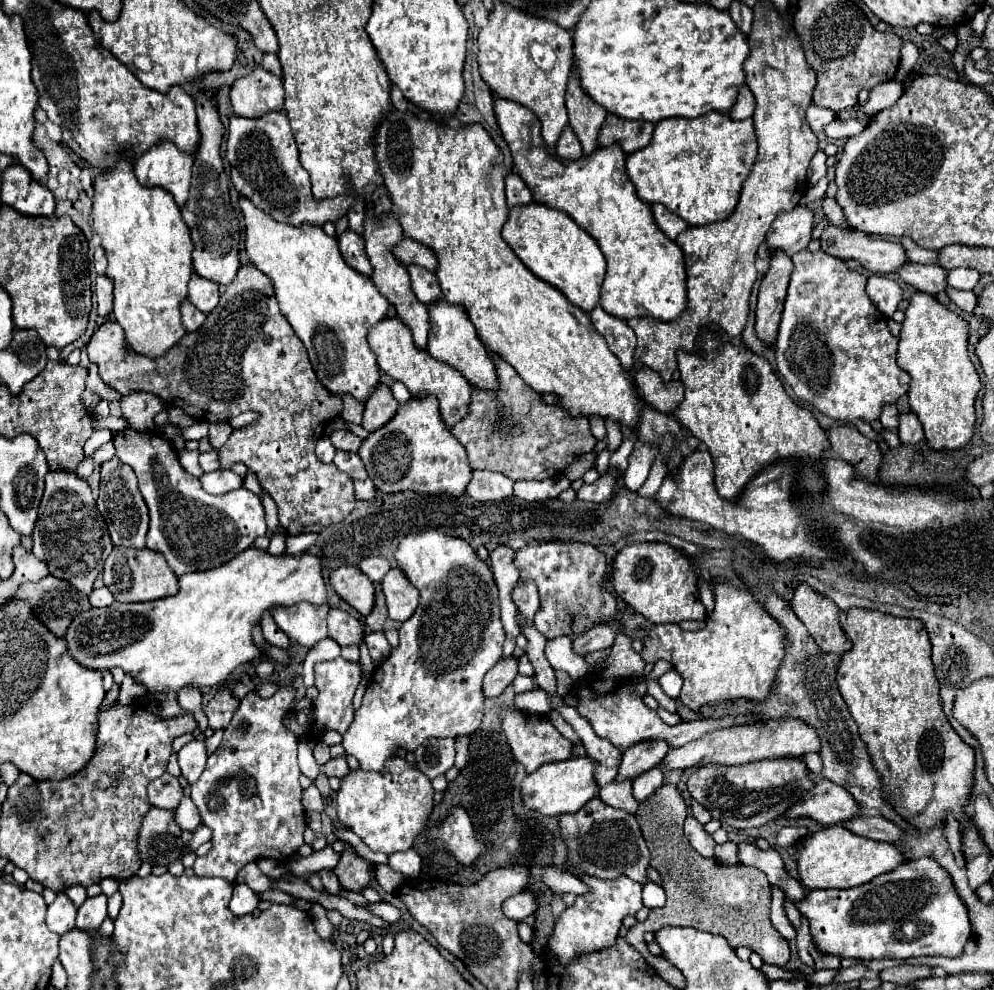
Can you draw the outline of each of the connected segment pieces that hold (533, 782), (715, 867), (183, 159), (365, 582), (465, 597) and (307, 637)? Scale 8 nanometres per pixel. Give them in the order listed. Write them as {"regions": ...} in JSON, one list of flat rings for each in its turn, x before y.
{"regions":[[[570,757,564,761,544,763,534,773,526,775,522,783,522,797,526,807,540,811,542,815,564,815,580,811,592,797,598,795,600,787,594,779,596,761,588,757]],[[662,785,652,793,636,811,638,825,650,849,650,867,654,867,664,881,666,905,652,909,644,923,628,929,624,935,638,951,644,949,644,933,658,931,660,927,694,927,712,935,728,939,730,947,750,947,764,963,784,967,790,959,788,941,772,927,770,921,770,883,766,875,756,867,744,865,720,865,716,859,704,859,698,855,684,837,682,823,686,819,688,805,676,785]],[[160,141,158,145,150,147,150,151,142,153,136,159,136,177,146,187,162,187,174,195,174,201,182,207,188,199,190,179,192,179,192,153,180,151,172,141]],[[340,567,332,571,330,583,336,593,364,617,372,611,376,599,374,583,358,567]],[[440,531,408,535,398,543,394,559,406,573,408,581,420,591,420,605,414,615,402,623,400,645,394,647,390,657,374,671,362,705,354,713,354,723,342,735,346,755,354,755,364,771,382,771,384,761,396,755,398,747,416,749,430,737,458,737,474,733,484,717,486,697,482,691,482,679,502,657,502,643,506,639,500,621,498,587,492,571,464,539,456,539]],[[298,603,292,607,274,609,272,617,276,625,290,637,290,641,312,647,314,643,328,637,326,613,328,613,328,605]]]}

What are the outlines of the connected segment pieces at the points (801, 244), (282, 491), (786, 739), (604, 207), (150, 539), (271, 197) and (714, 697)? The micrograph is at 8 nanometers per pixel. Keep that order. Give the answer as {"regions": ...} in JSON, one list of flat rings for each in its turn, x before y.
{"regions":[[[796,205,792,211,788,213,780,213,768,235,766,235,766,243,768,247,774,249,782,249,786,255,794,255,800,249,806,249,806,245,812,239,812,227,814,227,814,211,806,205]],[[242,265,232,283,220,285,220,303,208,313,204,327,200,327,200,331,186,333,178,347,172,347,160,359,130,351,124,331,116,321,104,321,92,335,86,349,90,361,98,365,102,381,120,395,126,395,132,389,150,391,162,397,168,407,180,407,190,417,208,423,228,423,240,413,256,411,260,419,254,425,232,431,230,439,220,447,220,465,222,469,230,469,240,461,256,473,262,489,276,501,280,525,286,533,320,533,324,527,346,519,354,509,356,499,352,479,334,465,324,465,318,461,314,453,316,441,324,437,328,421,342,413,342,399,328,395,320,379,316,379,306,347,300,343,298,335,278,309,272,281,254,265]],[[772,719,764,723,752,723,752,725,742,725,742,727,728,727,728,729,718,729,712,731,698,741,692,741,684,747,670,749,664,763,670,769,688,769,692,765,708,765,708,763,718,763,718,765,744,765,752,761,762,761,762,759,778,759,786,755,806,755,806,753,820,753,820,737,808,723,800,723,800,719,784,719,784,723,772,723]],[[494,97,494,115,502,131,502,137,512,151,516,171,526,181,534,201,568,213,580,225,580,229,584,229,590,237,596,239,598,247,602,249,606,257,606,277,600,291,600,307,614,317,626,319,632,317,654,317,660,321,676,319,686,307,684,255,682,249,672,239,668,239,660,231,660,227,656,227,656,221,652,219,652,207,638,199,636,189,632,185,626,187,628,185,628,175,624,167,626,155,624,151,620,151,620,145,614,143,612,147,598,147,592,155,584,155,580,159,560,159,556,155,556,149,544,143,540,135,540,121,532,111,514,101]],[[128,429,116,433,112,441,120,461,134,469,140,493,150,509,146,547,160,551,178,577,198,569,220,567,240,551,248,549,256,537,266,533,264,507,258,495,254,495,246,487,240,487,222,497,208,495,202,489,200,479,186,473,186,469,180,465,178,453,170,445,170,441,166,441,158,433,138,433]],[[286,109,270,111,254,119,232,115,228,127,226,157,232,165,232,183,238,193,248,197,256,207,260,207,280,223,296,227,302,223,334,223,336,219,346,215,348,207,354,203,352,193,330,199,314,199,310,189,310,175,300,165,300,155,290,131]],[[716,583,714,593,716,593,716,607,710,619,706,621,704,629,682,631,678,625,656,625,644,639,644,649,642,649,642,659,646,663,656,663,658,659,664,659,674,665,674,669,684,679,680,701,692,711,698,711,698,707,704,703,720,703,726,699,744,697,744,699,762,701,768,695,776,669,784,657,782,627,754,601,750,593,744,593,742,589,732,587,728,583]]]}

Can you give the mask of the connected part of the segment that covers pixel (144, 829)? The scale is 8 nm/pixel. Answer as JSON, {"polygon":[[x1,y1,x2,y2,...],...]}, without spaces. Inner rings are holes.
{"polygon":[[152,807,138,833,138,851,142,861,170,865,180,857,182,829,174,821,174,811]]}

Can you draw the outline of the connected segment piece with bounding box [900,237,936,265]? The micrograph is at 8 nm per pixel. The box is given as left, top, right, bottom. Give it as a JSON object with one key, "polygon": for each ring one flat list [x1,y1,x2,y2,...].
{"polygon":[[902,237,900,239,900,243,910,251,910,259,914,261,914,263,924,263,924,265,930,265,932,261,934,261,934,257,936,257,936,253,932,253,932,251,926,251,926,249,922,249,922,247,916,247,908,237]]}

